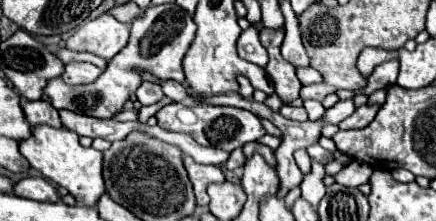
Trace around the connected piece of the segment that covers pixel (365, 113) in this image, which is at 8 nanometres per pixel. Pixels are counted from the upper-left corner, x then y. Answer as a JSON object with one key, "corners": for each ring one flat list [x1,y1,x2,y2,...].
{"corners":[[362,105,362,107,358,107,350,117,346,117,342,123,340,123,340,127,352,127,352,129,362,129,362,127,366,127,372,119,374,119,374,115,376,115,376,111,378,111,378,105]]}

